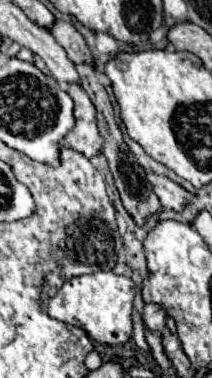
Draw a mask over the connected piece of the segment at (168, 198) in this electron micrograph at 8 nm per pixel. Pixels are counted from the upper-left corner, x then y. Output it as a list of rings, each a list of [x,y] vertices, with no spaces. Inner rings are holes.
[[[147,172],[147,180],[151,182],[161,206],[173,208],[173,210],[181,210],[185,206],[187,194],[185,194],[185,188],[181,188],[177,182],[155,172]]]

